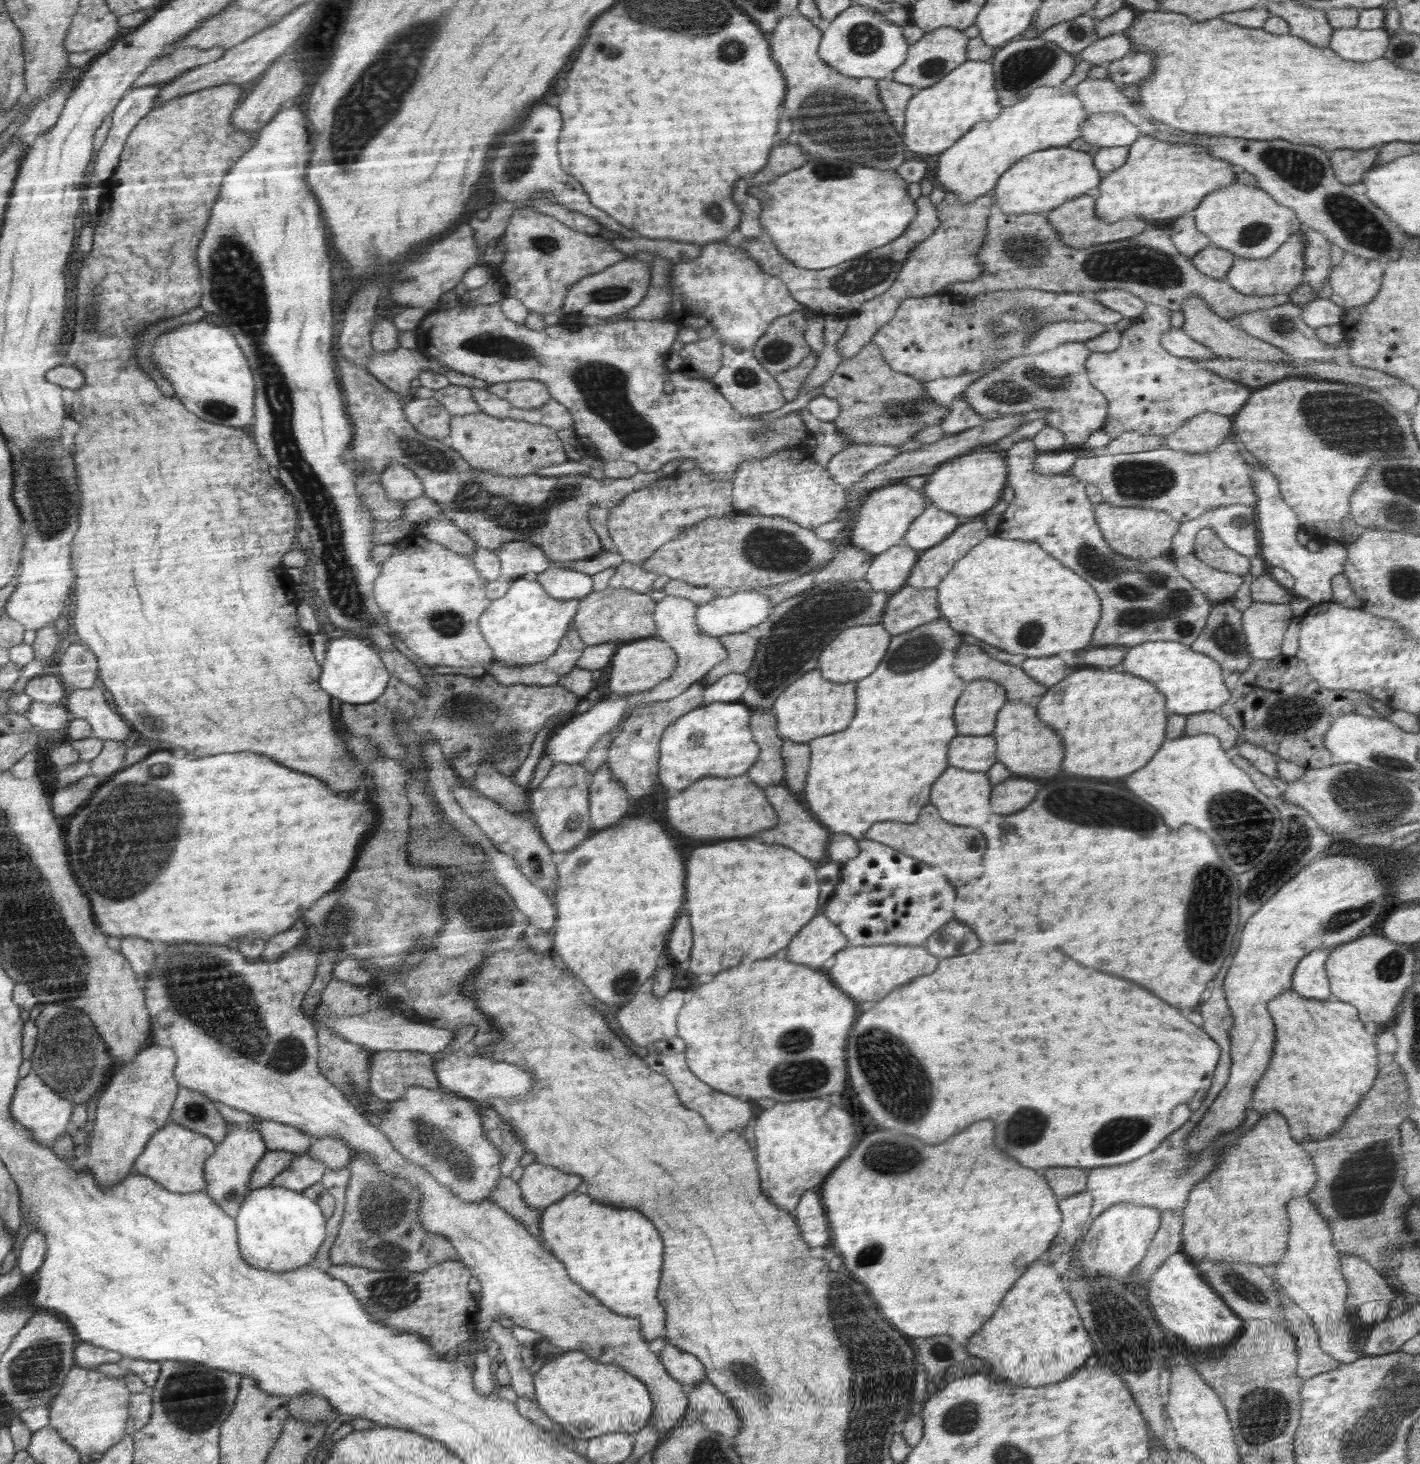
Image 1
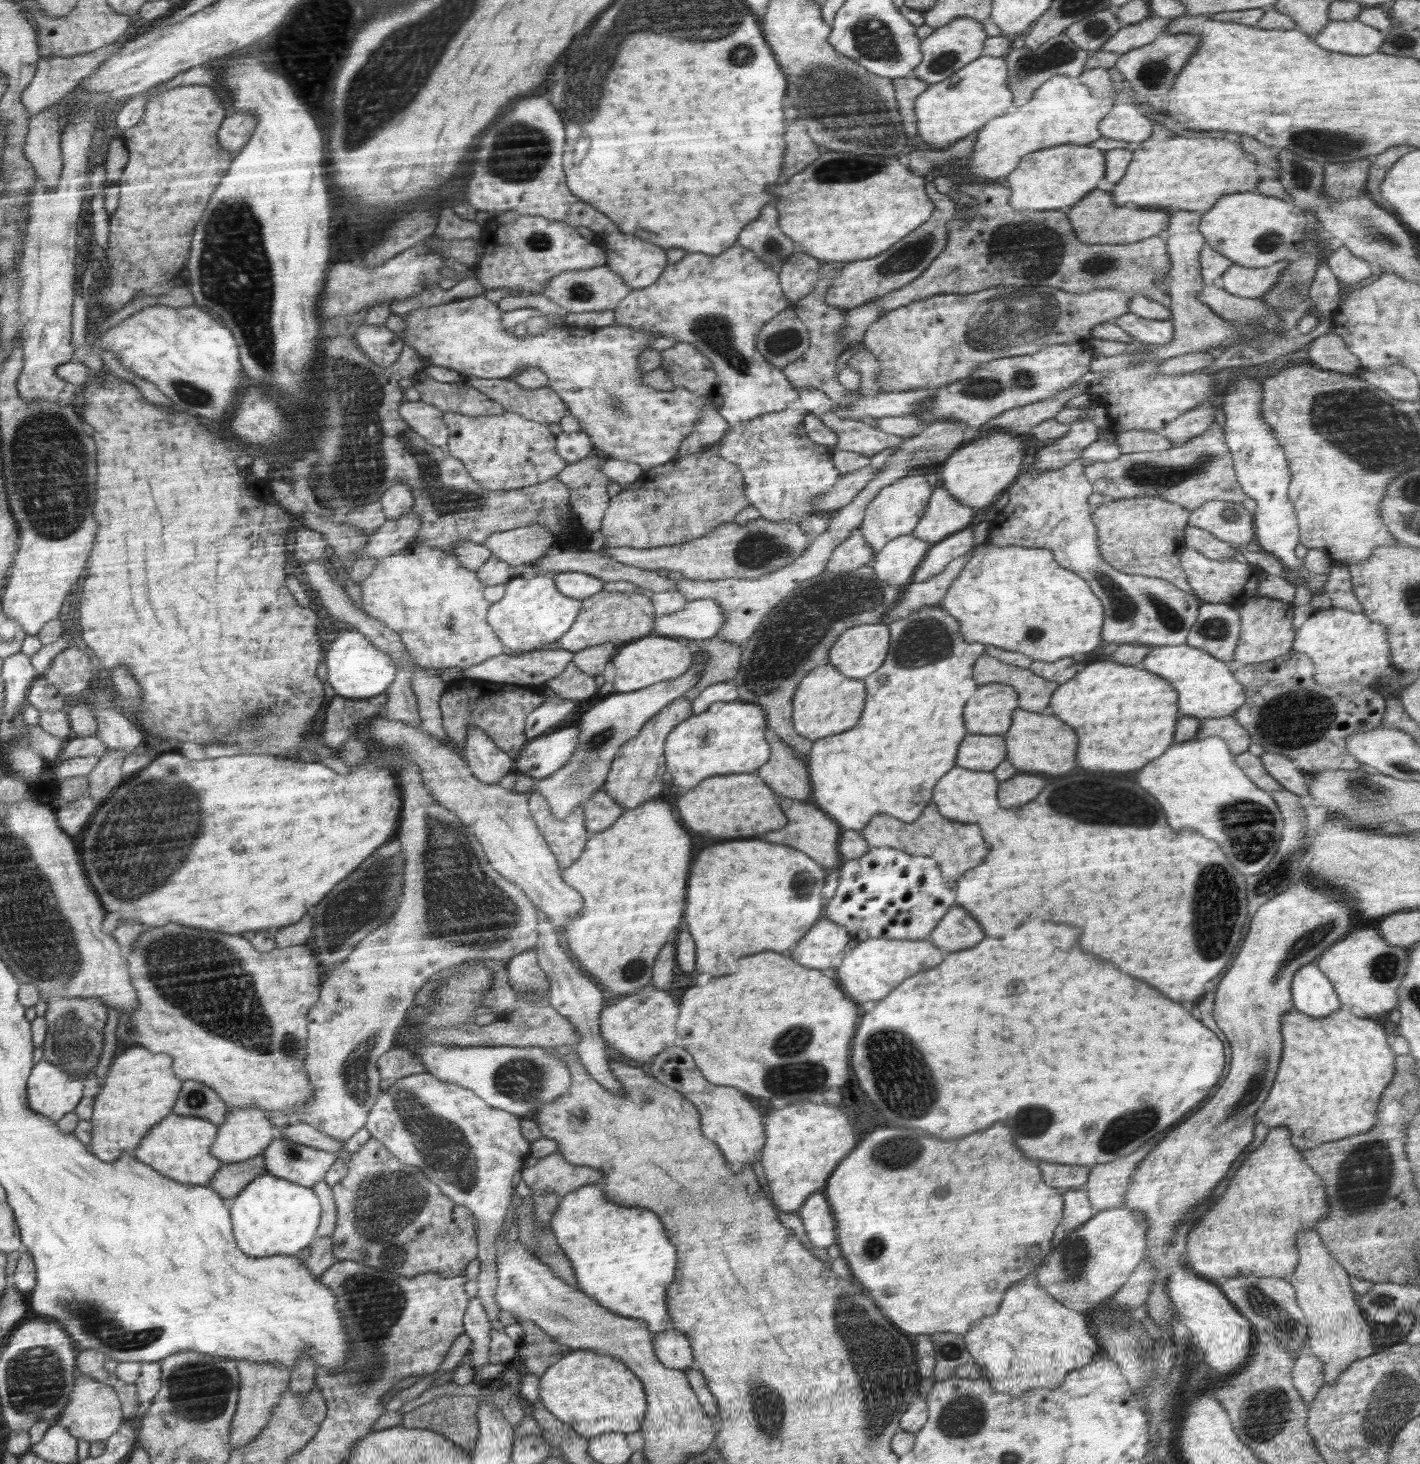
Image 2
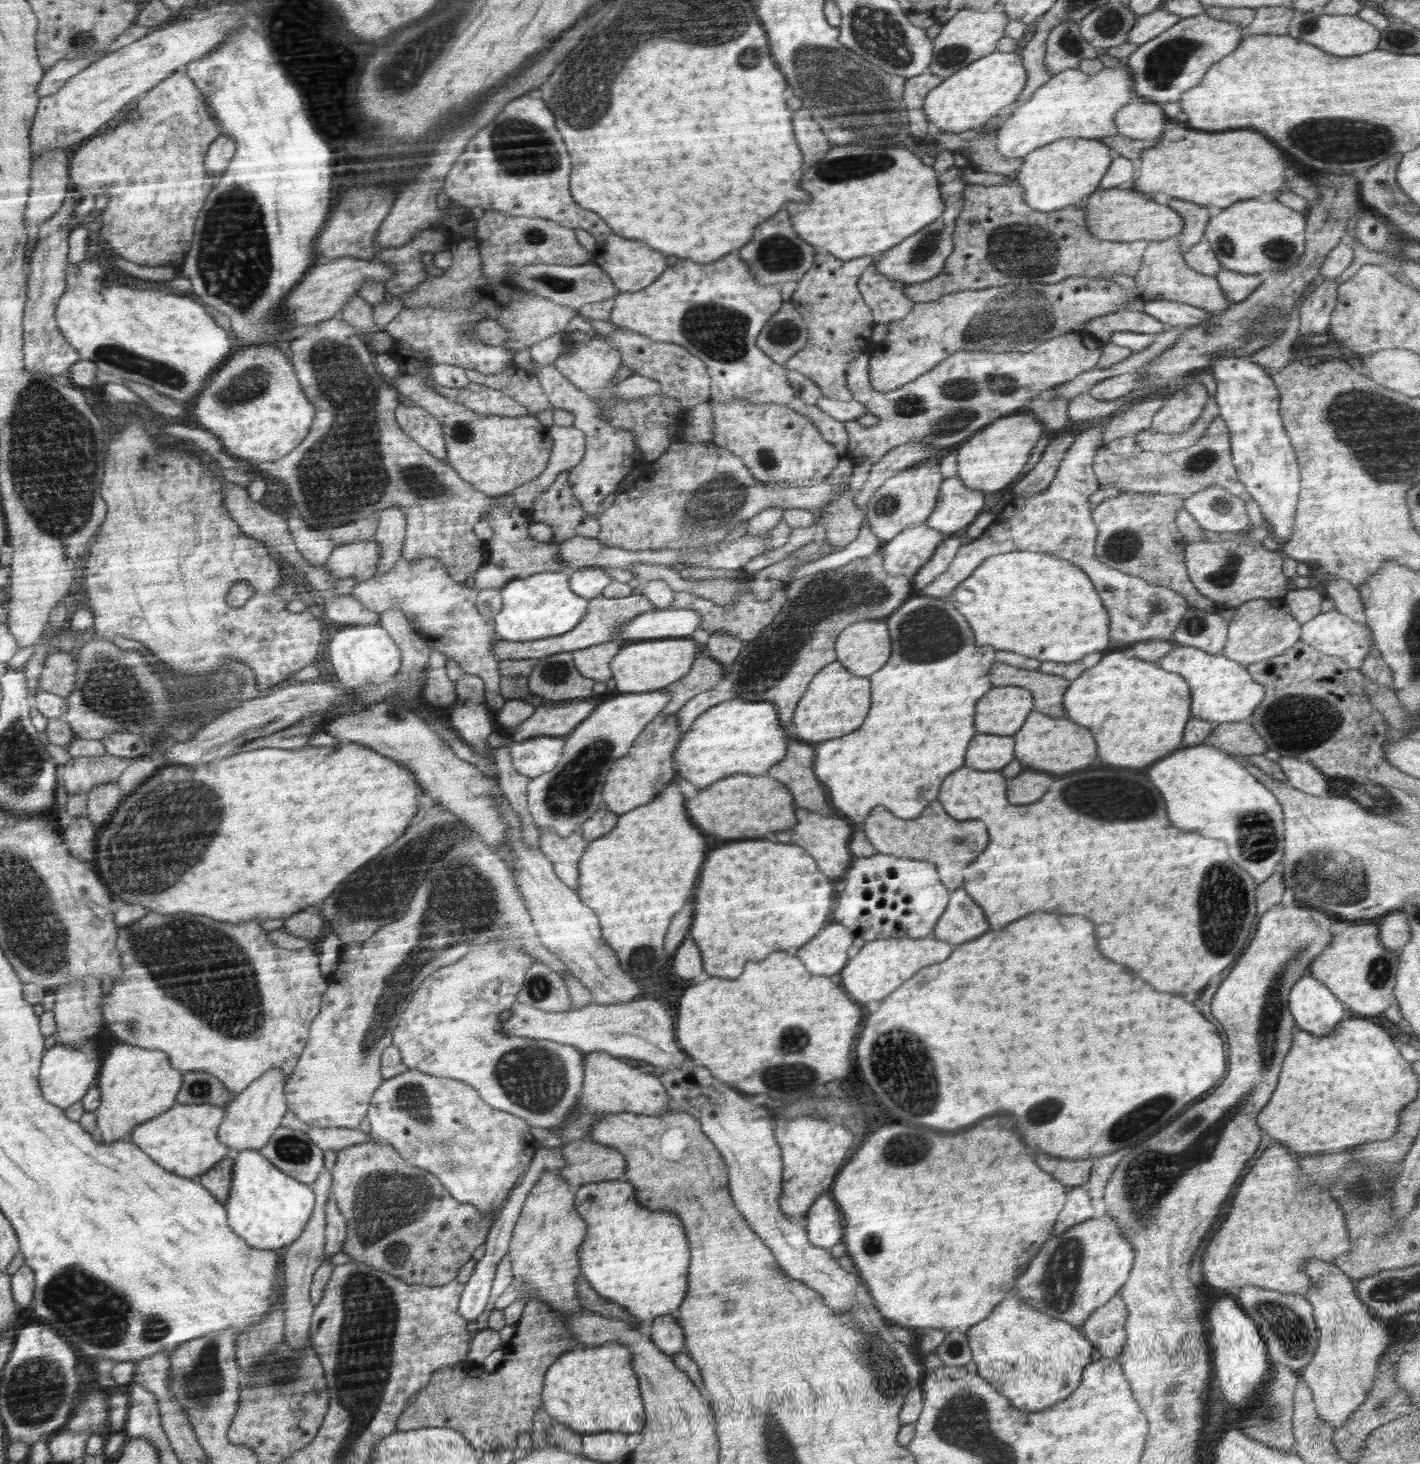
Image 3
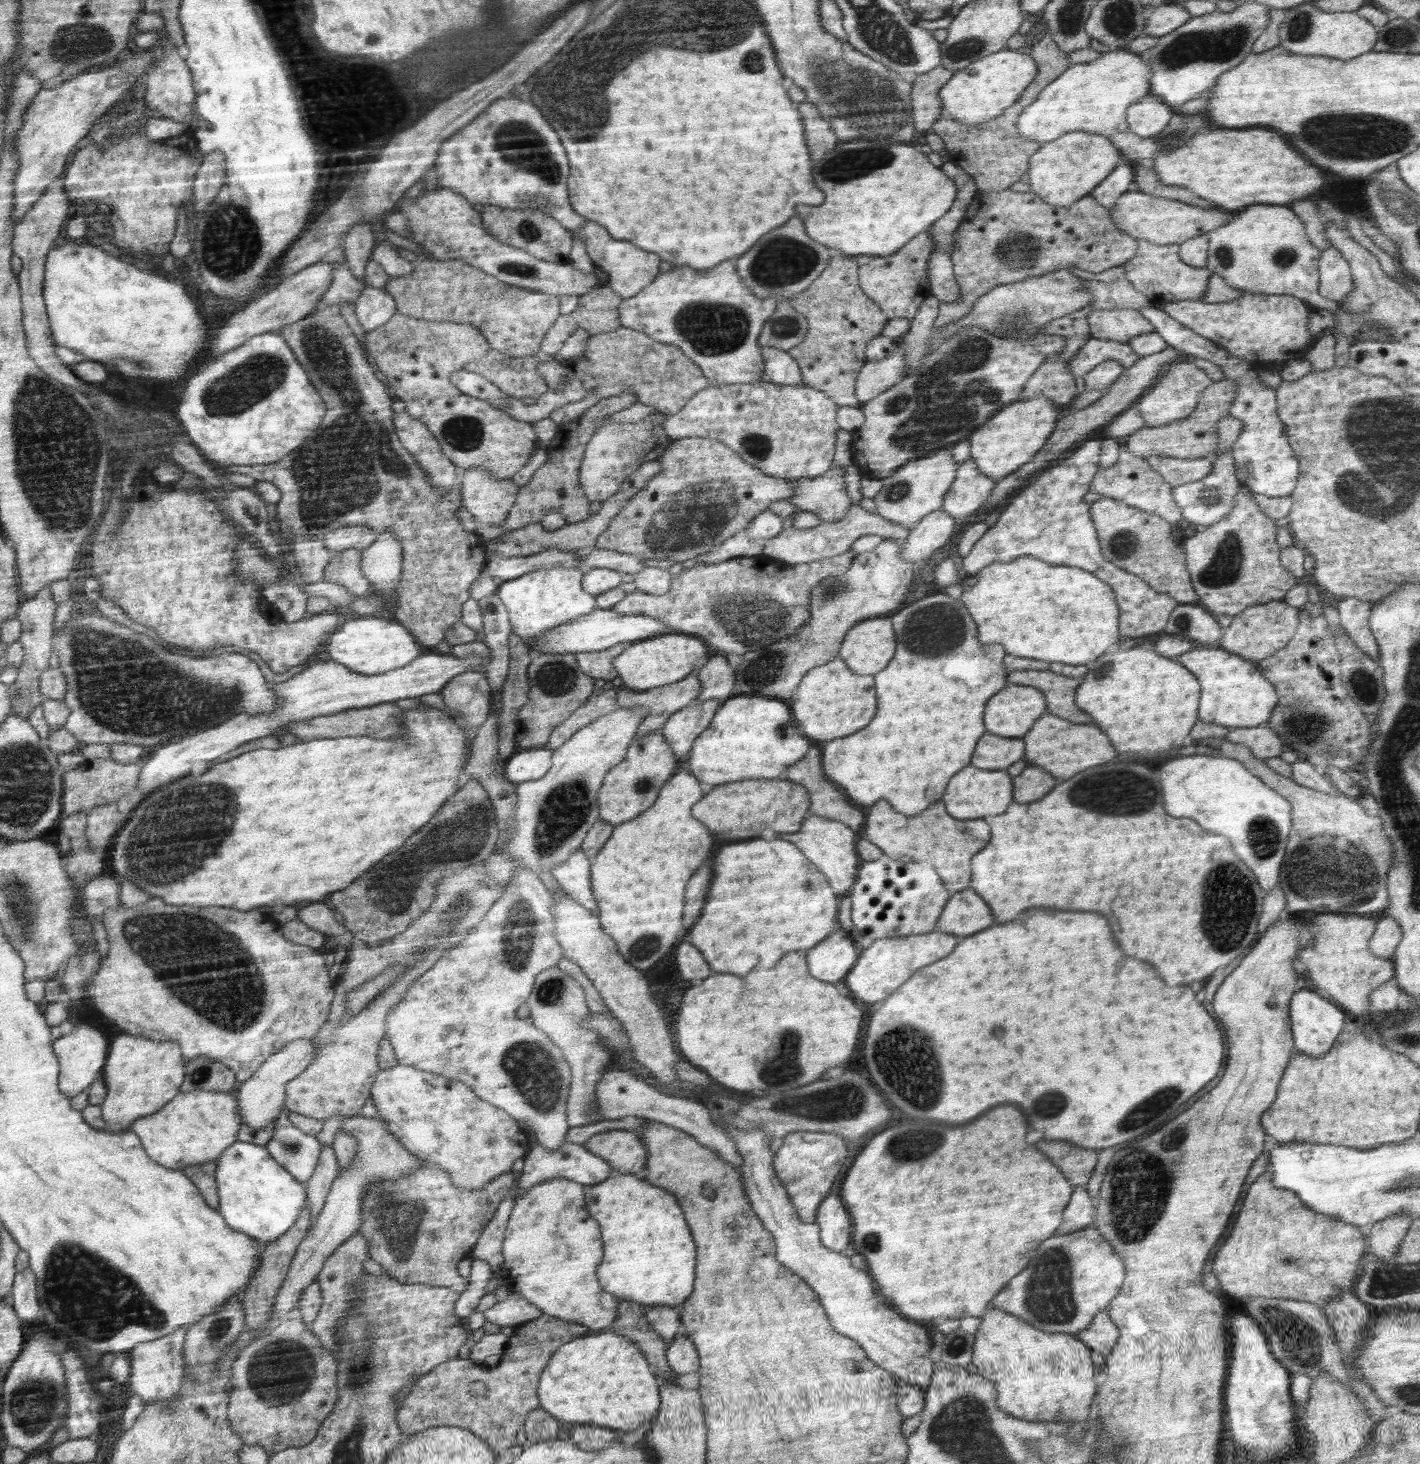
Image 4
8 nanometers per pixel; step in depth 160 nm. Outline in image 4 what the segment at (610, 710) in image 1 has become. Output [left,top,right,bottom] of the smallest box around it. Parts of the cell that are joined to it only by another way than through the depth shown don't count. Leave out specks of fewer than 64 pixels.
[504,746,553,785]

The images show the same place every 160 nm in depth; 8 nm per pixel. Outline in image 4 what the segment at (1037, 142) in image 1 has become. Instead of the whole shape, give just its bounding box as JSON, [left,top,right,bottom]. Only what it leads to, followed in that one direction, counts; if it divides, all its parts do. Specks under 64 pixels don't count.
[1016,48,1151,146]

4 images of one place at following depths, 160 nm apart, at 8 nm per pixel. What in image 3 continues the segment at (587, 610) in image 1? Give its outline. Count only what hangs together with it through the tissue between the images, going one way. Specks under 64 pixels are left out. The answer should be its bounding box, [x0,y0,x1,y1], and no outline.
[492,594,656,661]

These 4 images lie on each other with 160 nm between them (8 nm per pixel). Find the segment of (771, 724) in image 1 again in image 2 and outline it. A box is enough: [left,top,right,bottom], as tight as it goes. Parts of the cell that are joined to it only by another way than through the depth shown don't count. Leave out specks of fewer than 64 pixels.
[758,727,813,802]

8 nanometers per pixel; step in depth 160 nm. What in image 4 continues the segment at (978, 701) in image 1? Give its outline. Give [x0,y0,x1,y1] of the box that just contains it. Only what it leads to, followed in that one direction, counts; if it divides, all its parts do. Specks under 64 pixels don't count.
[984,684,1046,738]

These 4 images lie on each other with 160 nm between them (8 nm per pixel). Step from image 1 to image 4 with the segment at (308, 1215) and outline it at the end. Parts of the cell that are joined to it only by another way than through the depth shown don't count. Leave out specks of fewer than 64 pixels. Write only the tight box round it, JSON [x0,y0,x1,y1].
[216,1140,307,1244]

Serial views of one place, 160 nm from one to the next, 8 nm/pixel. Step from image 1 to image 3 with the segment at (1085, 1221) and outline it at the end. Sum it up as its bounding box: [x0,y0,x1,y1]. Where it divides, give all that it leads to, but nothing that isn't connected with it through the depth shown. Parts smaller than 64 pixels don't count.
[1054,1186,1095,1236]

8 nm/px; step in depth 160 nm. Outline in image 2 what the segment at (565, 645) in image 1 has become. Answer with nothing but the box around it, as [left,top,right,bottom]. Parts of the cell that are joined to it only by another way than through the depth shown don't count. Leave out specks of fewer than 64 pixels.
[462,648,574,689]

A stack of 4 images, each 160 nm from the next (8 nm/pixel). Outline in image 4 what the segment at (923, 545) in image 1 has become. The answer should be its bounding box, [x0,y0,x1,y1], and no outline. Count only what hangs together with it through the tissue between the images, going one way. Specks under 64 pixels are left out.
[940,457,996,525]

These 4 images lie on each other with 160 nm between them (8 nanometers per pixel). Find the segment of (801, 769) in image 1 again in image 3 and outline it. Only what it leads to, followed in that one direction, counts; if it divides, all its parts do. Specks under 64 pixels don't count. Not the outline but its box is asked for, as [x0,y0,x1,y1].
[726,550,912,733]

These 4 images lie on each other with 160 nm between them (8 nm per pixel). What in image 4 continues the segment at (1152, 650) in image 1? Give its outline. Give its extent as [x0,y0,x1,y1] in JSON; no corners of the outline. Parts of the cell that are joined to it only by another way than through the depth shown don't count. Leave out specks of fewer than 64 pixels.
[1174,646,1277,729]

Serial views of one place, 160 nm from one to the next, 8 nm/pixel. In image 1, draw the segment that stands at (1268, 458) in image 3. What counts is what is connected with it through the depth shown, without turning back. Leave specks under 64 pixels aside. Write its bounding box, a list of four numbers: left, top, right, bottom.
[1250,462,1346,606]

